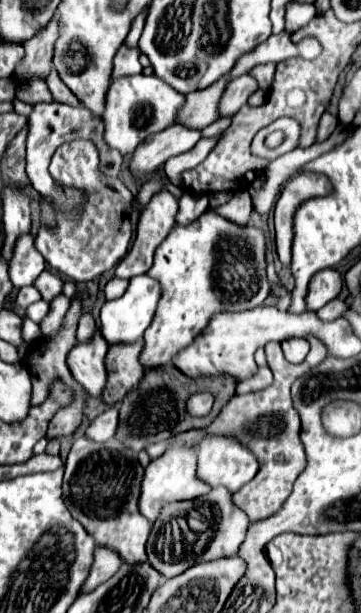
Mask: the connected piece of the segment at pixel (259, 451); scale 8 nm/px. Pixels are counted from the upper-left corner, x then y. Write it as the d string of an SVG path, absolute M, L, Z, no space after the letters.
M307 336L310 343L310 353L303 363L293 365L283 357L281 345L279 343L267 343L265 353L267 353L267 363L269 369L275 377L273 385L247 393L247 395L235 395L223 411L217 415L217 419L205 429L209 433L225 433L225 435L235 435L243 445L247 445L259 459L261 467L259 473L255 475L253 481L249 481L243 489L239 489L233 495L233 503L247 513L247 517L255 523L261 519L267 519L269 515L275 515L283 503L285 497L293 491L295 479L301 475L301 471L307 467L307 455L305 447L299 437L299 415L297 409L293 407L291 399L291 386L296 379L303 376L305 371L309 371L314 366L319 365L327 356L326 347L315 337Z

